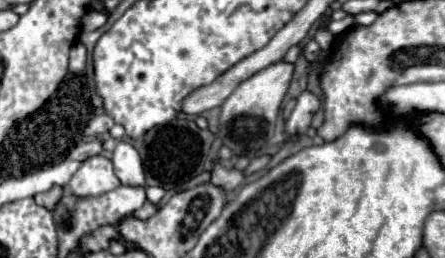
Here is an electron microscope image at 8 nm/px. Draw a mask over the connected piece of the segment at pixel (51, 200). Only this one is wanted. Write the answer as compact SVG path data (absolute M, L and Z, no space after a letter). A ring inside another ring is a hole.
M55 185L55 187L51 187L49 191L45 191L45 193L39 193L39 195L35 195L35 201L37 201L39 205L47 207L49 211L53 211L53 209L57 207L57 203L59 203L61 195L63 195L63 187Z

